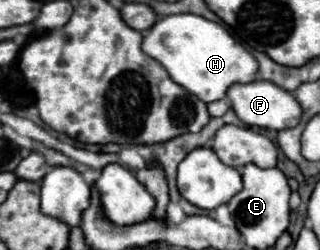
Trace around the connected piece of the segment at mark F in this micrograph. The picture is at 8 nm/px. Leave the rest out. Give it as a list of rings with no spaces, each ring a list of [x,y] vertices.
[[[251,81],[251,83],[237,83],[229,87],[227,93],[233,111],[237,113],[237,117],[249,125],[249,127],[263,127],[263,129],[289,129],[295,127],[301,119],[301,107],[297,105],[295,97],[291,93],[285,93],[285,89],[277,89],[277,85],[273,85],[271,81]]]

